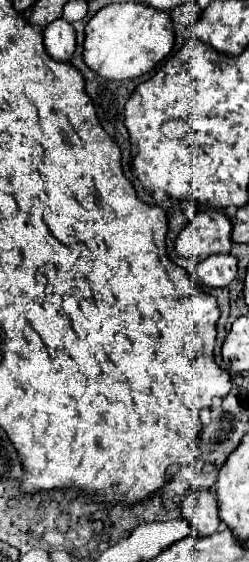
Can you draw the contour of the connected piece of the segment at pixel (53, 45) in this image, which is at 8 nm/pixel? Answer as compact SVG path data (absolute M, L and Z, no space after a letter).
M55 20L43 30L45 52L57 62L69 62L75 52L75 30L69 22Z

